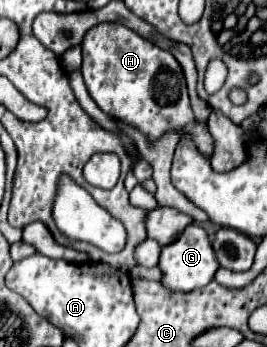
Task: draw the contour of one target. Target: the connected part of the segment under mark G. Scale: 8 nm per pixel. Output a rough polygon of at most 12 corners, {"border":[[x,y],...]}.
{"border":[[201,226],[161,250],[163,284],[207,286],[219,270]]}

